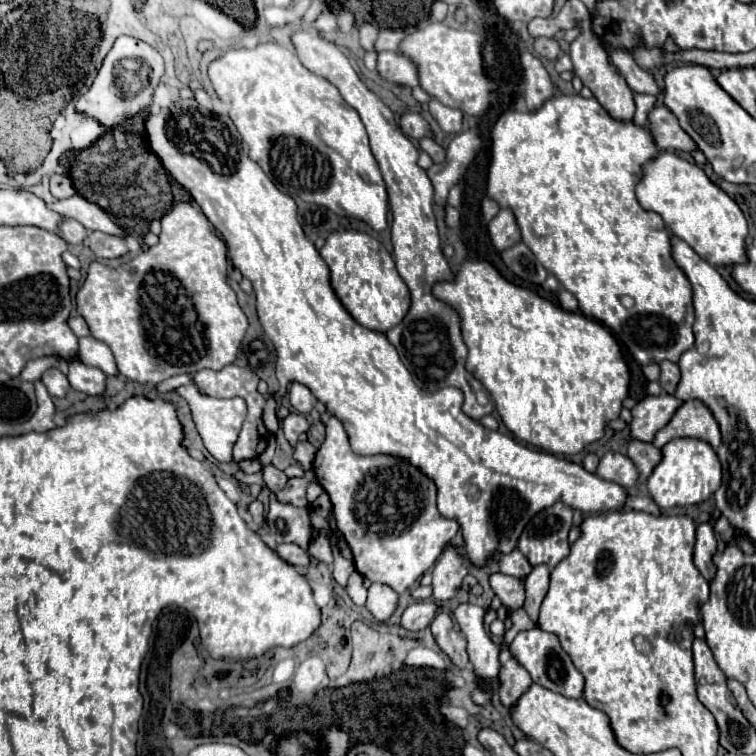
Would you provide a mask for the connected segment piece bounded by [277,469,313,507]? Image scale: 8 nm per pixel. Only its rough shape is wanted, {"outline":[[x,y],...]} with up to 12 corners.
{"outline":[[313,469],[301,479],[289,479],[277,501],[310,506],[305,496]]}

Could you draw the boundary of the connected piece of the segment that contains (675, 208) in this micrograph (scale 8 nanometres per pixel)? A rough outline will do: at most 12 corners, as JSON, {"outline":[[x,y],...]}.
{"outline":[[677,153],[637,201],[713,267],[747,263],[739,205]]}

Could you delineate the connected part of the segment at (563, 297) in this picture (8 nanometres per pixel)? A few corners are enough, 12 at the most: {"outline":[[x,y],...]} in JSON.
{"outline":[[559,289],[559,305],[565,311],[577,311],[577,299]]}

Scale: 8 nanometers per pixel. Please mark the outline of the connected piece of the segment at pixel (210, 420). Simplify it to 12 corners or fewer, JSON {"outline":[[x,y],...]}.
{"outline":[[195,385],[177,389],[193,409],[195,427],[217,461],[245,421],[241,397],[213,399]]}

